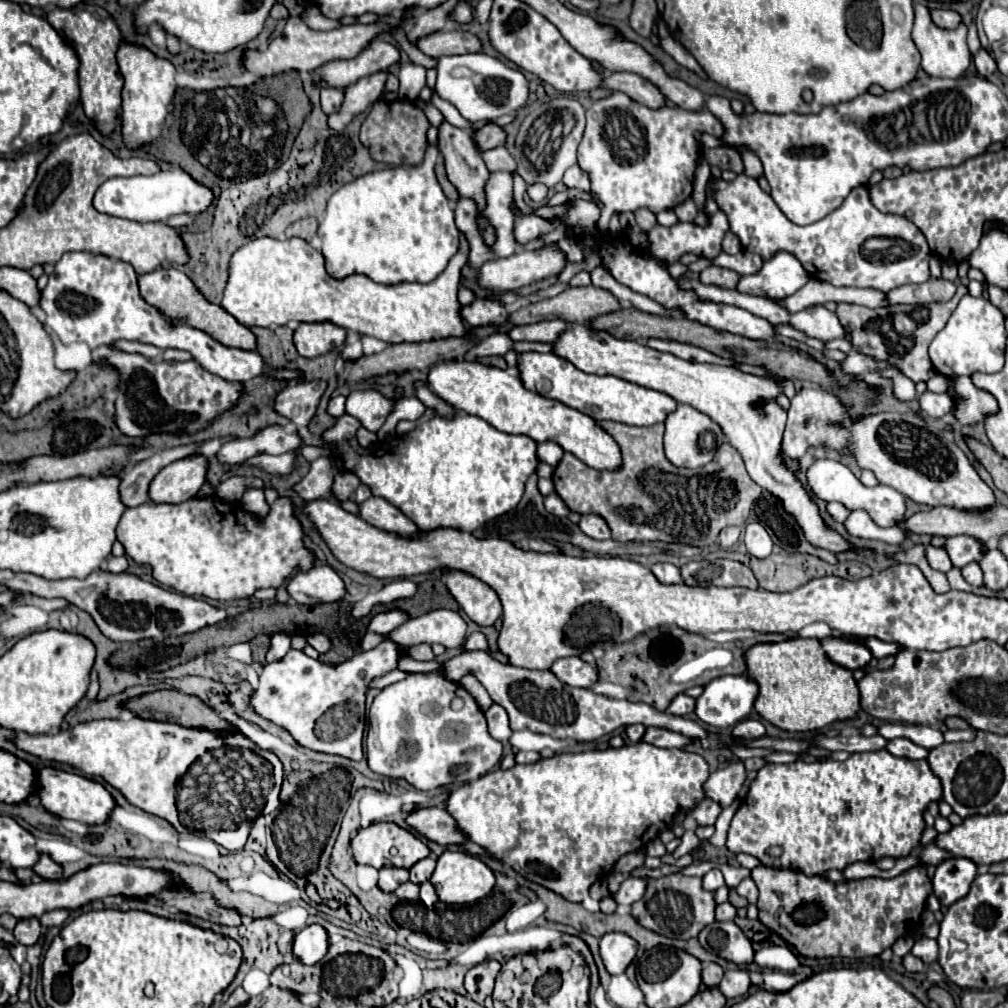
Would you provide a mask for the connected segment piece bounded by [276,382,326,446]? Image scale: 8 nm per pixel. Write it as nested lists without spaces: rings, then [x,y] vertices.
[[[296,382],[296,384],[286,386],[276,398],[276,412],[290,418],[296,424],[298,432],[306,436],[306,444],[312,444],[312,446],[322,444],[320,438],[314,438],[308,432],[308,420],[314,416],[324,390],[326,390],[326,384]]]

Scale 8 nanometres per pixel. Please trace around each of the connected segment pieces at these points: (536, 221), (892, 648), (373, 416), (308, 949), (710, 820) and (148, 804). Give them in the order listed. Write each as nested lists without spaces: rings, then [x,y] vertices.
[[[515,201],[512,202],[512,208],[516,210],[514,236],[520,244],[527,244],[529,241],[540,236],[540,234],[552,232],[558,226],[558,222],[560,222],[560,220],[544,220],[544,218],[538,218],[538,216],[524,216],[518,212]]]
[[[852,636],[856,642],[860,642],[860,644],[864,644],[868,650],[870,650],[870,654],[874,656],[874,658],[886,658],[886,656],[896,656],[898,652],[902,652],[904,650],[904,646],[902,644],[898,644],[898,642],[884,642],[884,640],[878,640],[878,638],[874,638],[874,636],[870,636],[870,638],[858,638],[858,636]]]
[[[375,389],[354,390],[346,396],[346,414],[358,418],[364,428],[378,432],[391,412],[395,401]]]
[[[312,924],[304,928],[294,938],[294,954],[302,964],[314,966],[328,952],[328,934],[320,924]]]
[[[702,800],[702,802],[694,808],[692,818],[696,820],[696,826],[714,826],[718,814],[720,814],[718,804],[714,804],[712,800]]]
[[[142,718],[92,720],[76,724],[70,730],[60,730],[56,734],[44,736],[30,736],[20,732],[16,738],[12,738],[12,744],[36,758],[68,764],[88,776],[104,778],[108,784],[118,788],[134,806],[168,820],[182,834],[186,834],[186,828],[178,818],[176,786],[190,768],[190,764],[196,762],[196,758],[200,758],[204,752],[212,752],[222,746],[234,746],[254,752],[260,750],[246,736],[226,736],[226,732],[202,732],[196,728],[182,728],[178,724]]]

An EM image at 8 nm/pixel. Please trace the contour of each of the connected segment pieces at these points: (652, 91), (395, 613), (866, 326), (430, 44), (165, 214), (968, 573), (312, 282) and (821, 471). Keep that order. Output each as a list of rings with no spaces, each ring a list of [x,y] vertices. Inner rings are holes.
[[[616,72],[608,78],[604,78],[604,88],[620,90],[620,92],[628,94],[632,100],[636,100],[648,108],[654,108],[654,110],[666,106],[666,96],[660,92],[660,88],[656,84],[652,84],[650,80],[642,78],[640,74]]]
[[[390,610],[390,612],[374,616],[370,626],[368,626],[368,630],[370,632],[378,632],[378,634],[386,634],[386,632],[398,628],[400,624],[404,624],[406,620],[408,620],[408,616],[402,610]]]
[[[958,284],[958,290],[952,300],[948,302],[934,302],[924,306],[886,306],[886,308],[866,308],[858,304],[838,304],[836,316],[842,322],[842,326],[850,332],[852,344],[858,352],[874,356],[878,360],[888,360],[890,364],[896,364],[908,378],[910,378],[910,362],[912,360],[928,360],[928,346],[932,338],[946,326],[950,314],[954,312],[958,300],[968,292],[966,286]]]
[[[452,30],[452,32],[434,32],[426,38],[420,38],[418,48],[432,58],[440,58],[440,56],[482,52],[482,42],[472,32]]]
[[[172,166],[170,170],[154,176],[132,176],[132,178],[110,178],[94,194],[92,206],[108,216],[118,216],[134,222],[166,222],[176,214],[196,216],[212,204],[212,190],[192,180],[182,168]]]
[[[976,562],[968,564],[966,568],[962,568],[962,576],[966,578],[966,582],[970,582],[972,586],[982,586],[982,570]]]
[[[258,238],[250,244],[242,246],[230,264],[230,280],[224,290],[222,308],[232,314],[244,326],[282,326],[288,322],[332,322],[340,328],[352,330],[356,334],[368,334],[388,344],[398,344],[398,340],[434,340],[434,336],[450,336],[450,332],[466,332],[464,320],[458,316],[458,286],[460,286],[460,270],[466,264],[466,240],[460,238],[460,248],[456,256],[448,262],[446,270],[428,284],[394,284],[384,286],[376,284],[364,274],[352,274],[344,280],[330,278],[324,268],[324,256],[314,250],[302,238],[274,240],[274,238]]]
[[[817,460],[806,472],[806,486],[814,494],[814,498],[818,498],[818,500],[826,500],[826,502],[834,500],[834,502],[844,504],[848,510],[868,512],[870,518],[882,528],[894,526],[898,520],[904,518],[904,510],[906,510],[904,508],[904,496],[898,490],[894,490],[890,486],[884,486],[884,484],[880,484],[876,488],[866,488],[844,464],[835,460]]]

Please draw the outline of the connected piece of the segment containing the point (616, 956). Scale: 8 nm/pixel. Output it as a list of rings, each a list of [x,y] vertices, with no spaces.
[[[610,932],[600,938],[600,956],[610,974],[622,974],[636,956],[636,940],[622,932]]]

